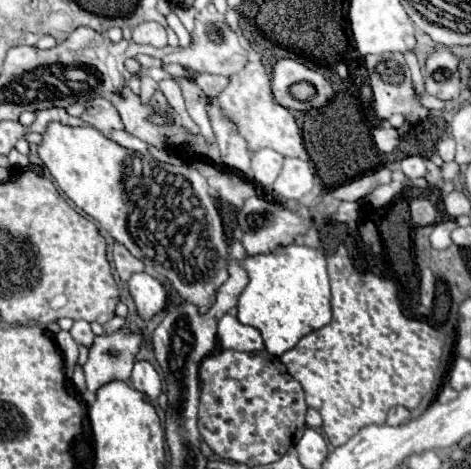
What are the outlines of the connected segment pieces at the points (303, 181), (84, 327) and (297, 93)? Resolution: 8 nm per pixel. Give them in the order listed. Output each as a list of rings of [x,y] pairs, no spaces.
[[[285,158],[283,170],[273,184],[273,194],[283,202],[291,202],[305,196],[313,188],[313,184],[315,168],[309,160],[305,162],[299,158]]]
[[[75,322],[73,324],[73,328],[71,328],[71,336],[73,336],[73,340],[79,344],[79,346],[85,346],[85,348],[91,348],[93,346],[93,332],[91,332],[91,328],[89,328],[89,324],[87,322]]]
[[[301,82],[301,84],[295,84],[295,86],[291,88],[291,94],[293,94],[295,98],[299,98],[299,100],[309,100],[309,98],[315,96],[315,88],[313,88],[311,84]]]

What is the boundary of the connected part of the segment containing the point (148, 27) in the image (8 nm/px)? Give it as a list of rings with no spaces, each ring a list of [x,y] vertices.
[[[143,22],[133,28],[133,42],[149,44],[153,48],[163,48],[163,46],[167,46],[167,32],[157,22]]]

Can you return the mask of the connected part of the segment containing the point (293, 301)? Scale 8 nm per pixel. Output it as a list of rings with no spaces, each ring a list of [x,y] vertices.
[[[233,242],[231,256],[249,276],[245,290],[239,296],[237,318],[241,324],[253,326],[261,332],[269,354],[281,356],[295,348],[303,336],[331,322],[331,290],[323,252],[309,246],[289,244],[267,254],[249,256],[239,242]]]

